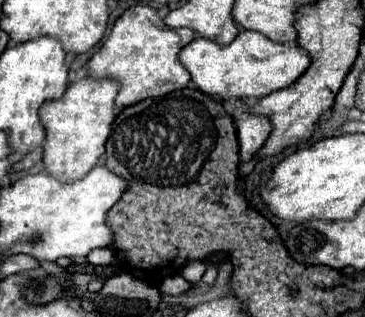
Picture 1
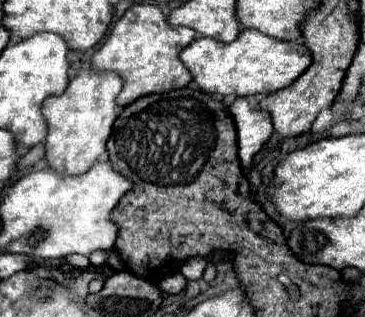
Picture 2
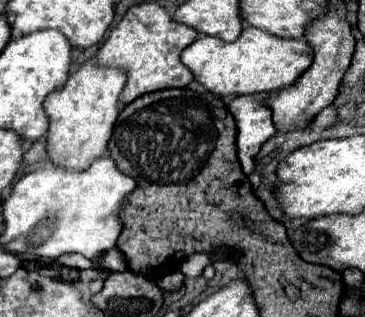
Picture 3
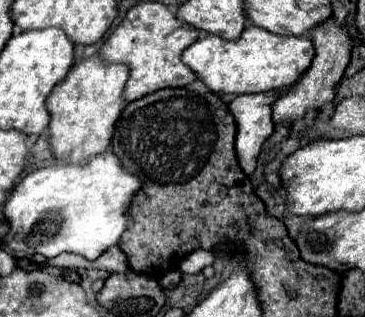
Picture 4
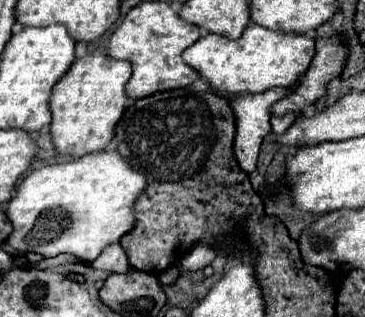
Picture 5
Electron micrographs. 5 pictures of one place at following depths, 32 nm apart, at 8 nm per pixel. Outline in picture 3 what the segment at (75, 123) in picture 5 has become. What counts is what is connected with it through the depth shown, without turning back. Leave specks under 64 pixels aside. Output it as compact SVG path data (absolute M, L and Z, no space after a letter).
M90 58L68 76L66 84L60 90L48 94L44 110L50 118L48 154L52 162L56 162L58 166L80 170L86 168L88 162L92 162L94 158L106 154L108 140L122 110L120 92L124 84L126 72L122 68L106 68Z

